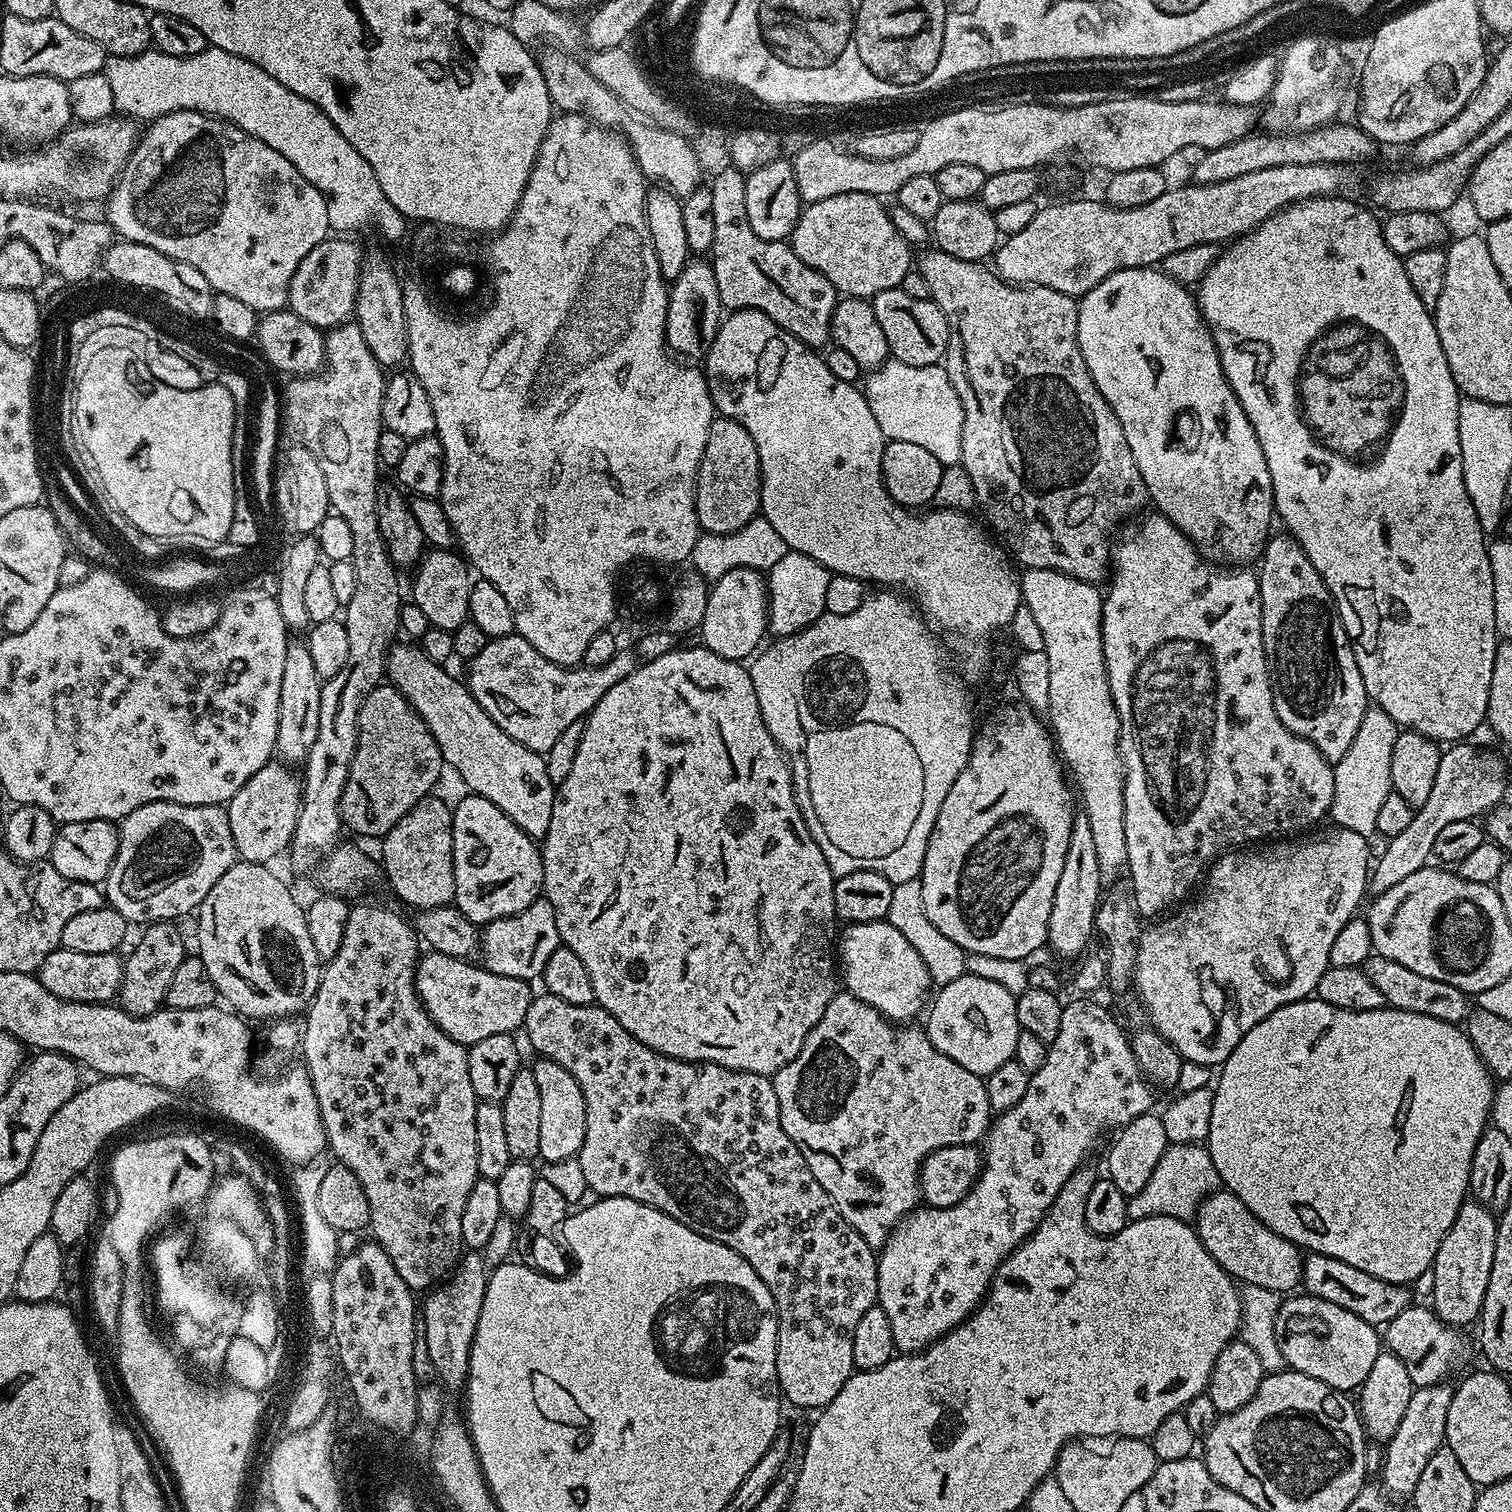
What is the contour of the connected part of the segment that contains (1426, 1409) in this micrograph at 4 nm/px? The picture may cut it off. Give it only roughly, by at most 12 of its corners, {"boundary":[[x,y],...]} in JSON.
{"boundary":[[1412,1389],[1384,1448],[1385,1492],[1411,1497],[1426,1462],[1445,1447],[1455,1392]]}

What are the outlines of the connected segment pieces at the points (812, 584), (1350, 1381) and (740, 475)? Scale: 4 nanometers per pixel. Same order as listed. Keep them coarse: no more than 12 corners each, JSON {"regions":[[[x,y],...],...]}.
{"regions":[[[789,550],[766,572],[768,632],[825,615],[830,573]],[[1307,1294],[1274,1318],[1291,1371],[1345,1394],[1382,1351],[1377,1325]],[[713,419],[696,475],[705,533],[730,534],[760,512],[758,446]]]}

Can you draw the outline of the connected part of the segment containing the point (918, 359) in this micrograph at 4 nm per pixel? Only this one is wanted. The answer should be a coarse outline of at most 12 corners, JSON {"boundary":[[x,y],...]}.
{"boundary":[[899,287],[870,303],[891,359],[930,366],[948,350],[946,314]]}

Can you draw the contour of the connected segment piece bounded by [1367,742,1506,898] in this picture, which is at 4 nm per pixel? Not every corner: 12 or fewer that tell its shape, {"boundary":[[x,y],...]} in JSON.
{"boundary":[[1456,742],[1410,825],[1375,857],[1369,897],[1433,857],[1447,823],[1505,799],[1498,755]]}

